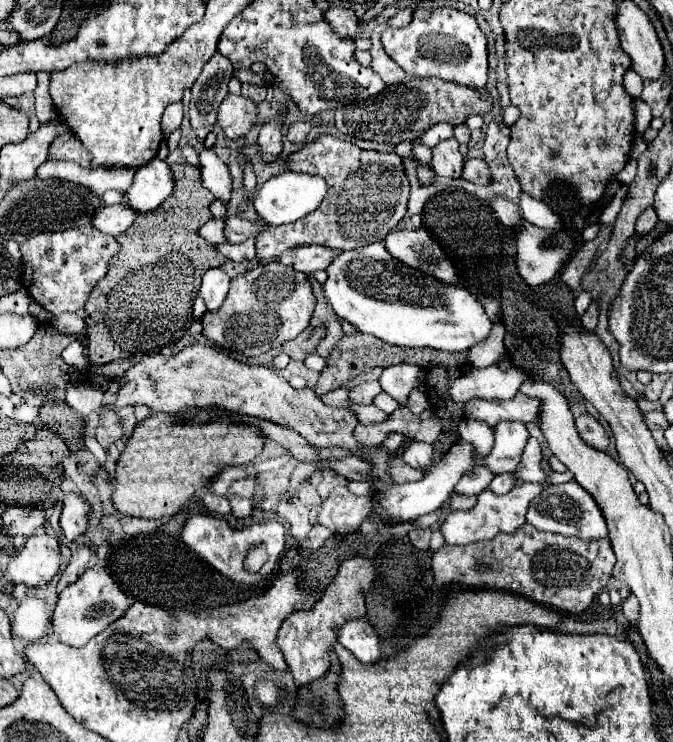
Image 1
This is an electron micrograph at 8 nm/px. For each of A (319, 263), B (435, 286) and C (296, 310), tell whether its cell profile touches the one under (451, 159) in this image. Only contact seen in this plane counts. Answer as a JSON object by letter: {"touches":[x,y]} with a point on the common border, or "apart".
{"A":"apart","B":"apart","C":"apart"}

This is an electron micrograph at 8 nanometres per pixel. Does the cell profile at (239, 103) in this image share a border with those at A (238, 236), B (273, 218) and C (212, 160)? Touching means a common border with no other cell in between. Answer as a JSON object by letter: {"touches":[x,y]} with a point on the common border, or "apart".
{"A":"apart","B":"apart","C":"apart"}

